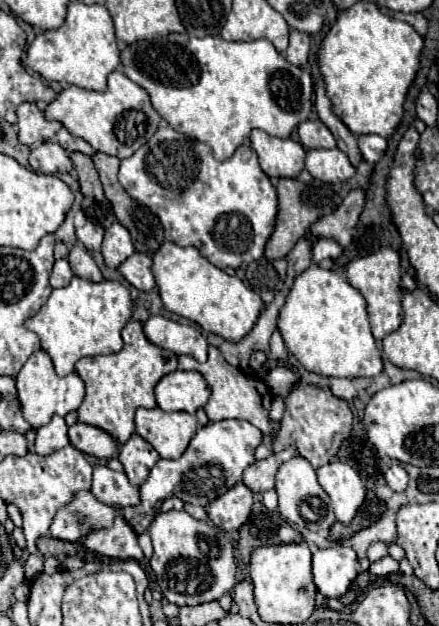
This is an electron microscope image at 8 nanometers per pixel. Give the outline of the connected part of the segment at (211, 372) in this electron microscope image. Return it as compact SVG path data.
M209 345L209 359L205 363L197 363L193 357L187 355L179 355L179 369L183 371L199 371L209 389L211 389L211 397L205 403L205 413L209 417L209 421L223 421L223 419L245 419L249 423L253 423L255 427L259 427L265 435L275 435L279 425L269 421L269 407L273 401L273 393L271 389L261 381L261 379L253 379L243 375L237 367L229 365L223 355L219 353L217 347Z

